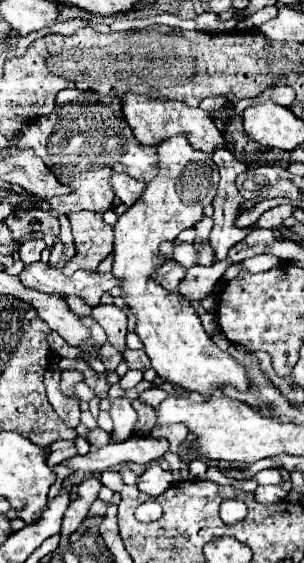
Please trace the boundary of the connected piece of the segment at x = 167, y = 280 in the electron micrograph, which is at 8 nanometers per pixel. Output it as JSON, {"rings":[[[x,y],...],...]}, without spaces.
{"rings":[[[167,261],[159,271],[155,271],[155,281],[161,287],[167,287],[167,291],[175,291],[179,281],[185,277],[185,269],[177,261]]]}

